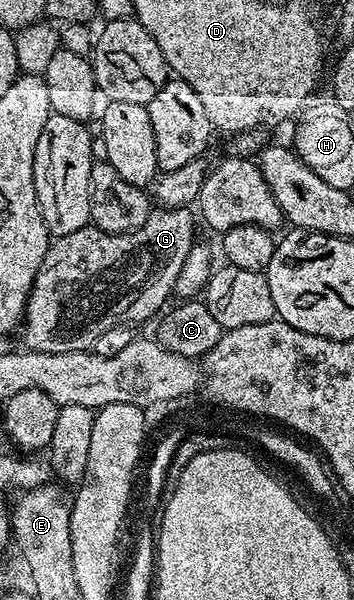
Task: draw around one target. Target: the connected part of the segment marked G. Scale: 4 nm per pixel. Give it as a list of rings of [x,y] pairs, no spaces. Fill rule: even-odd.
[[[189,207],[153,209],[147,217],[147,221],[144,221],[143,225],[138,228],[137,231],[121,232],[118,235],[112,235],[111,233],[100,231],[97,227],[90,225],[83,229],[75,229],[75,233],[56,236],[56,238],[50,242],[47,253],[43,257],[43,265],[39,265],[39,273],[35,277],[35,281],[31,285],[31,293],[27,297],[23,326],[19,331],[19,335],[25,338],[24,346],[28,348],[28,350],[38,351],[39,353],[88,351],[92,348],[93,342],[95,342],[103,332],[110,331],[116,327],[141,323],[144,319],[151,318],[153,314],[156,316],[158,312],[166,306],[165,298],[170,298],[170,296],[173,295],[175,277],[179,277],[179,269],[183,269],[183,261],[187,261],[187,253],[191,253],[191,249],[193,248],[195,236],[193,236],[192,214],[194,215],[194,212],[190,210]]]

